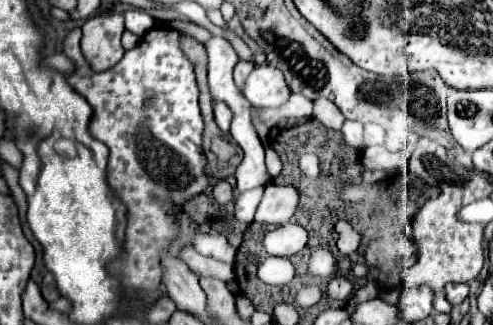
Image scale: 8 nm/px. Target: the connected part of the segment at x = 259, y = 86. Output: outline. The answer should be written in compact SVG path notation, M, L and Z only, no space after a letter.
M268 64L254 66L250 76L244 82L242 96L254 106L280 106L288 100L290 88L278 68Z

